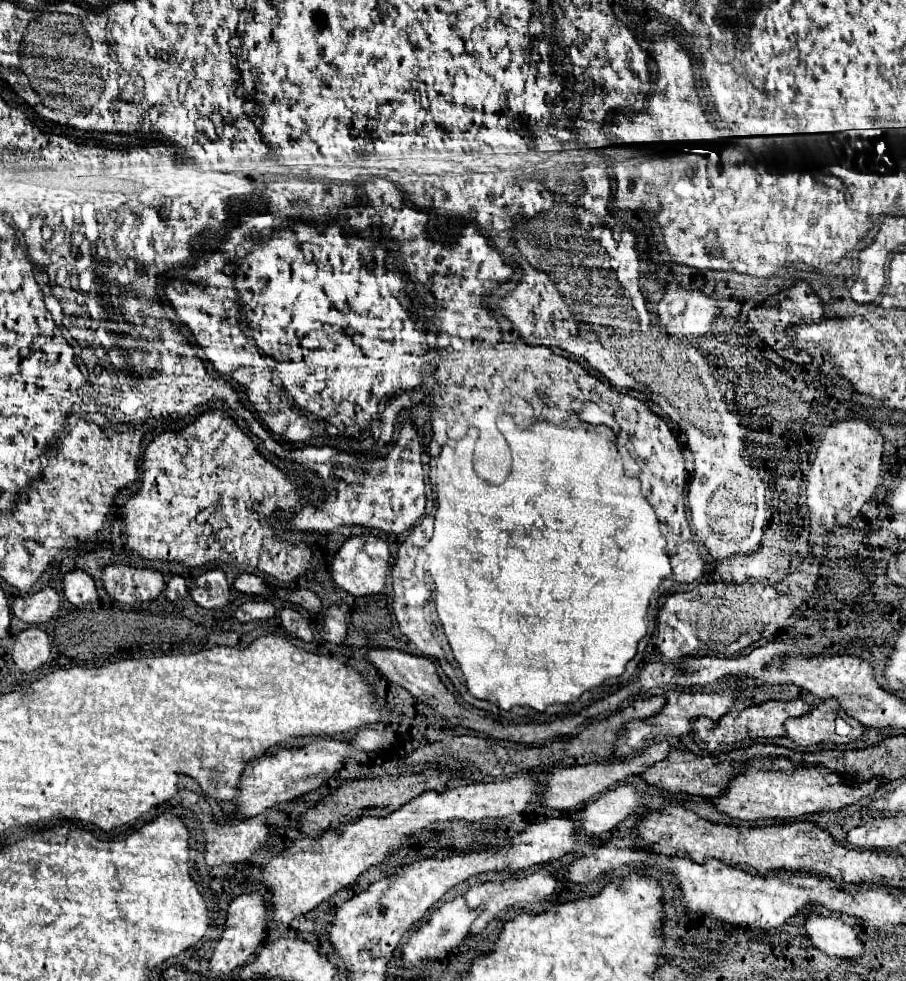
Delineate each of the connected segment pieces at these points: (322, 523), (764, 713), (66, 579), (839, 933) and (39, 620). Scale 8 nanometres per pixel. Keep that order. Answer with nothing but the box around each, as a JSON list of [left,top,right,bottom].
[[229,390,427,534],[689,700,811,752],[63,570,97,606],[805,908,865,958],[13,588,59,624]]

